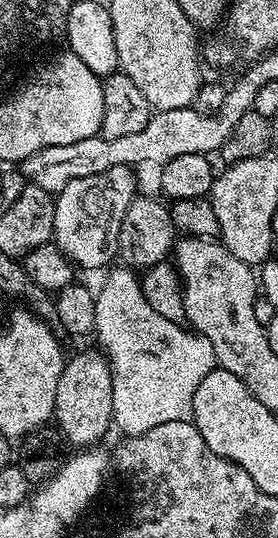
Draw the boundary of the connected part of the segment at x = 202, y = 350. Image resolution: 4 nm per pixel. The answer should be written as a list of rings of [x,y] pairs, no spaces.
[[[116,265],[108,273],[100,291],[95,292],[94,338],[110,365],[115,430],[131,437],[154,429],[154,425],[166,425],[166,421],[191,419],[194,393],[198,393],[202,377],[218,367],[214,345],[187,326],[154,313],[140,292],[140,280],[133,268]]]

